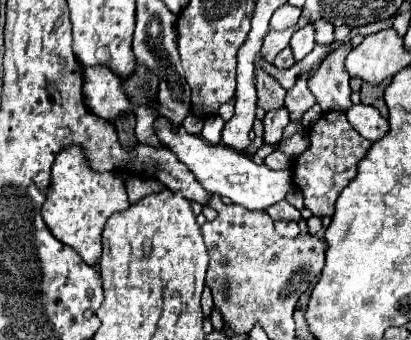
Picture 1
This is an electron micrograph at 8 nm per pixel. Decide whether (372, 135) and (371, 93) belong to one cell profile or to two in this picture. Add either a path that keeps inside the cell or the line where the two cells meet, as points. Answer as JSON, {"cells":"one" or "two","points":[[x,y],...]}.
{"cells":"two","points":[[361,103],[376,108],[376,110],[378,110],[378,112],[380,112],[380,114],[384,118],[387,118]]}

